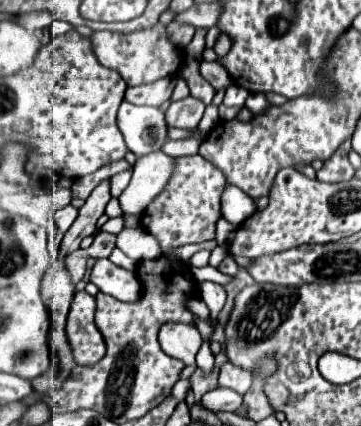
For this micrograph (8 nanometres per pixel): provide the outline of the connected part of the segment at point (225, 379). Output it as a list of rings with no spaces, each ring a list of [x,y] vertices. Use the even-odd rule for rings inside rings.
[[[225,363],[219,373],[219,387],[227,389],[249,389],[251,387],[251,373],[235,367],[233,363]]]

